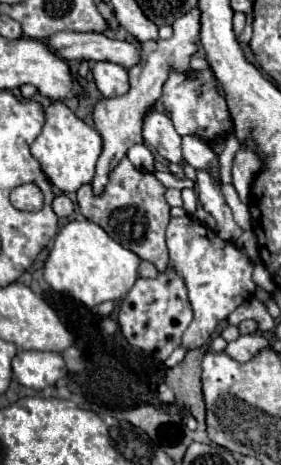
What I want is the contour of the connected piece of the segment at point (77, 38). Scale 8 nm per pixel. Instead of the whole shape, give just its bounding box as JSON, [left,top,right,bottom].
[46,31,140,69]

